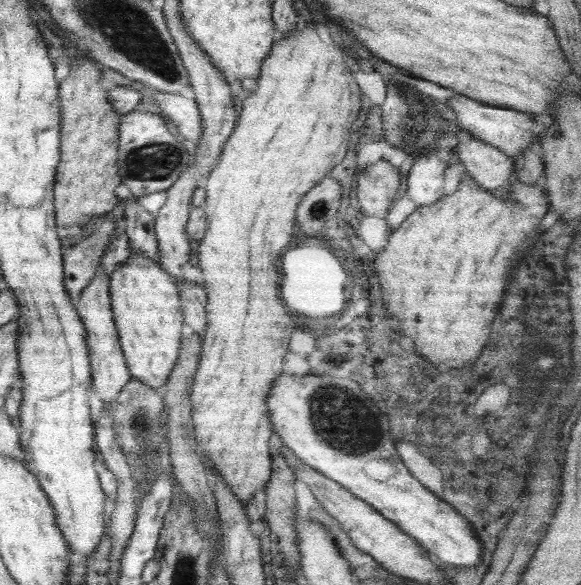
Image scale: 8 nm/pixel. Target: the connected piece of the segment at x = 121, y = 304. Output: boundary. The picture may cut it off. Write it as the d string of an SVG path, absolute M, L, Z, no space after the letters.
M133 253L113 268L108 278L108 292L119 349L130 377L151 389L161 390L180 346L182 308L177 284L161 271L158 262Z

